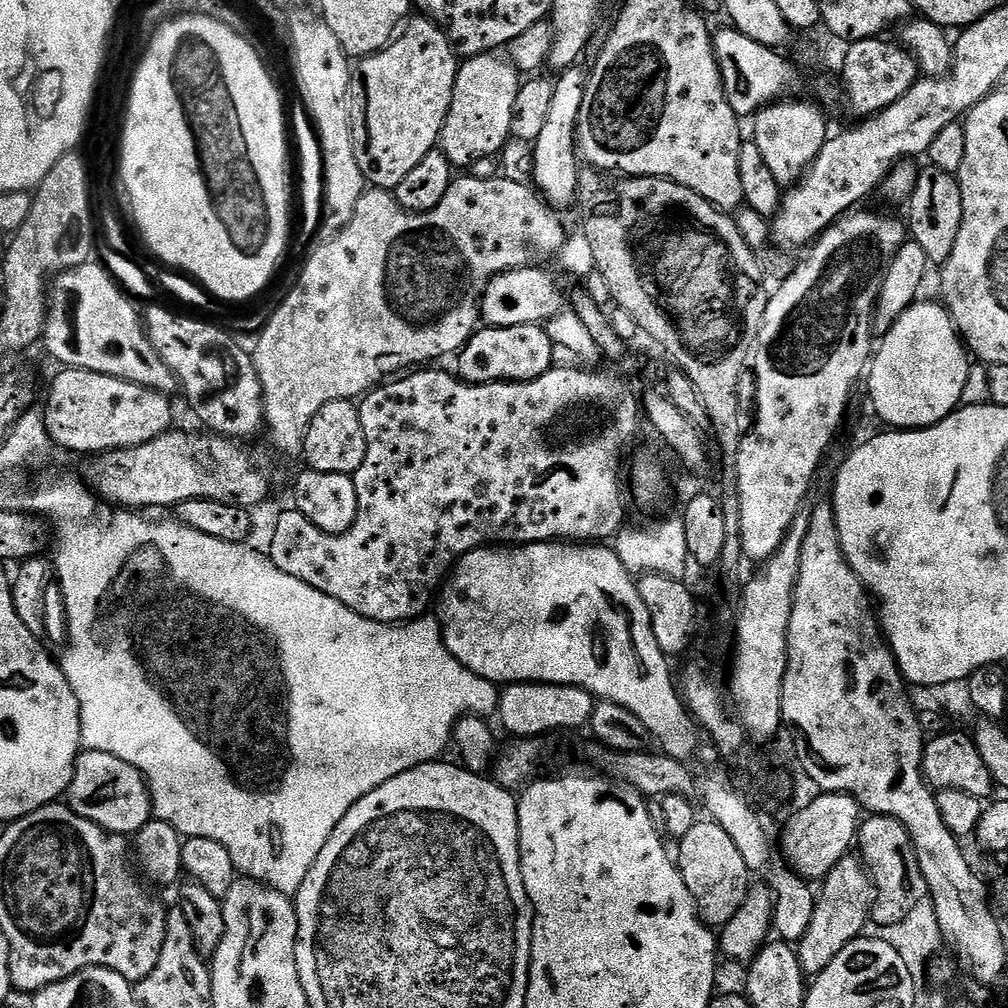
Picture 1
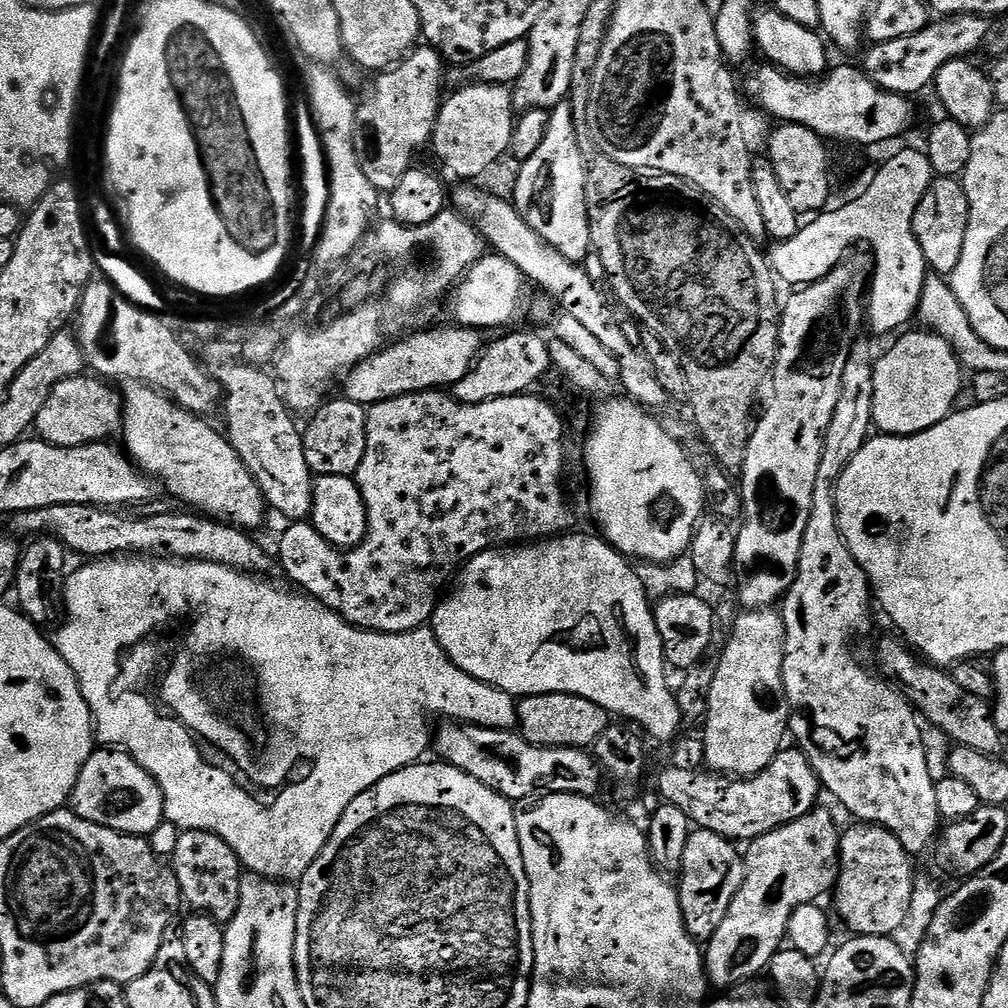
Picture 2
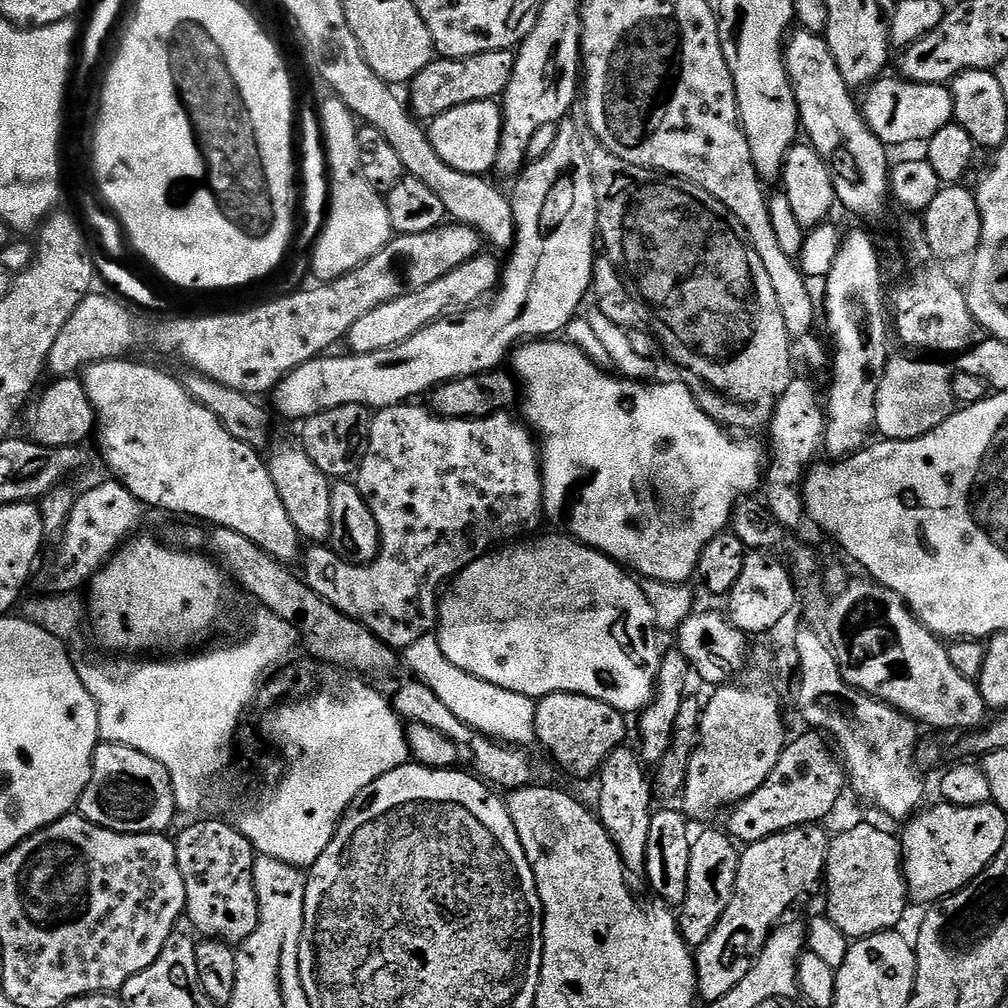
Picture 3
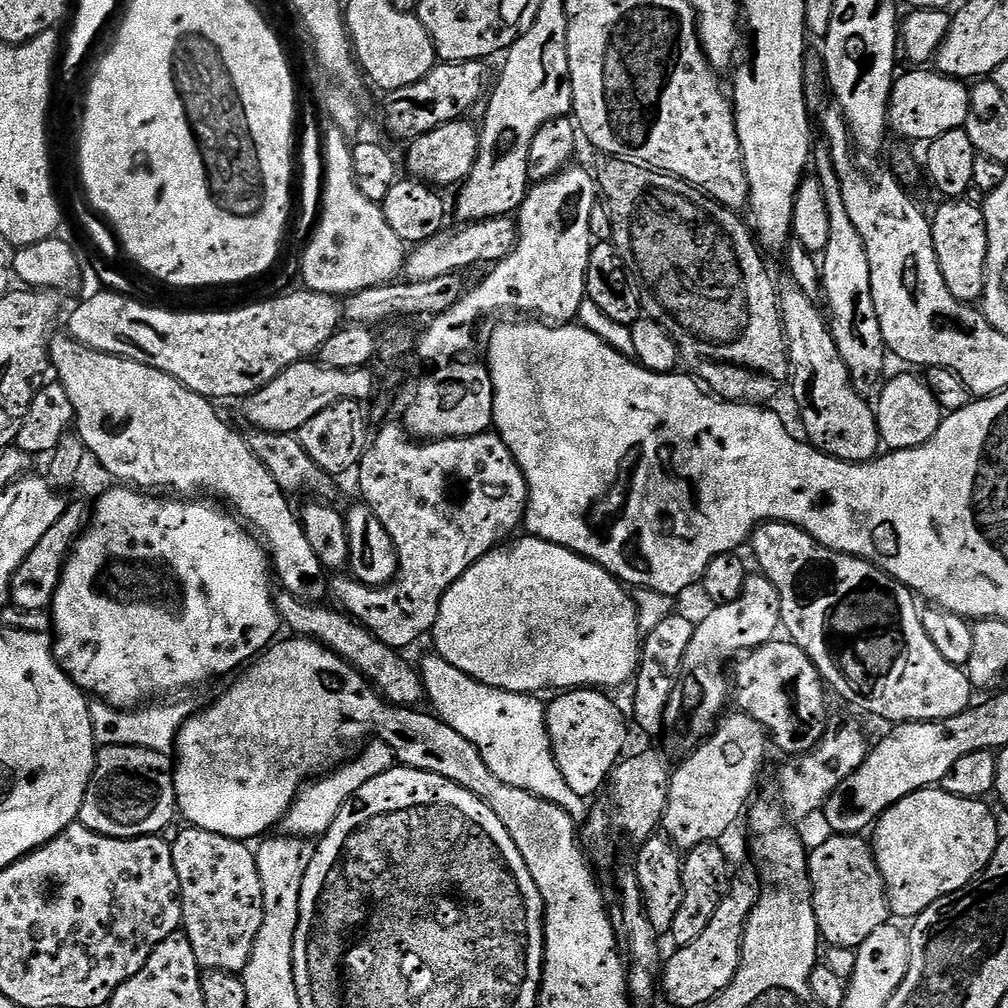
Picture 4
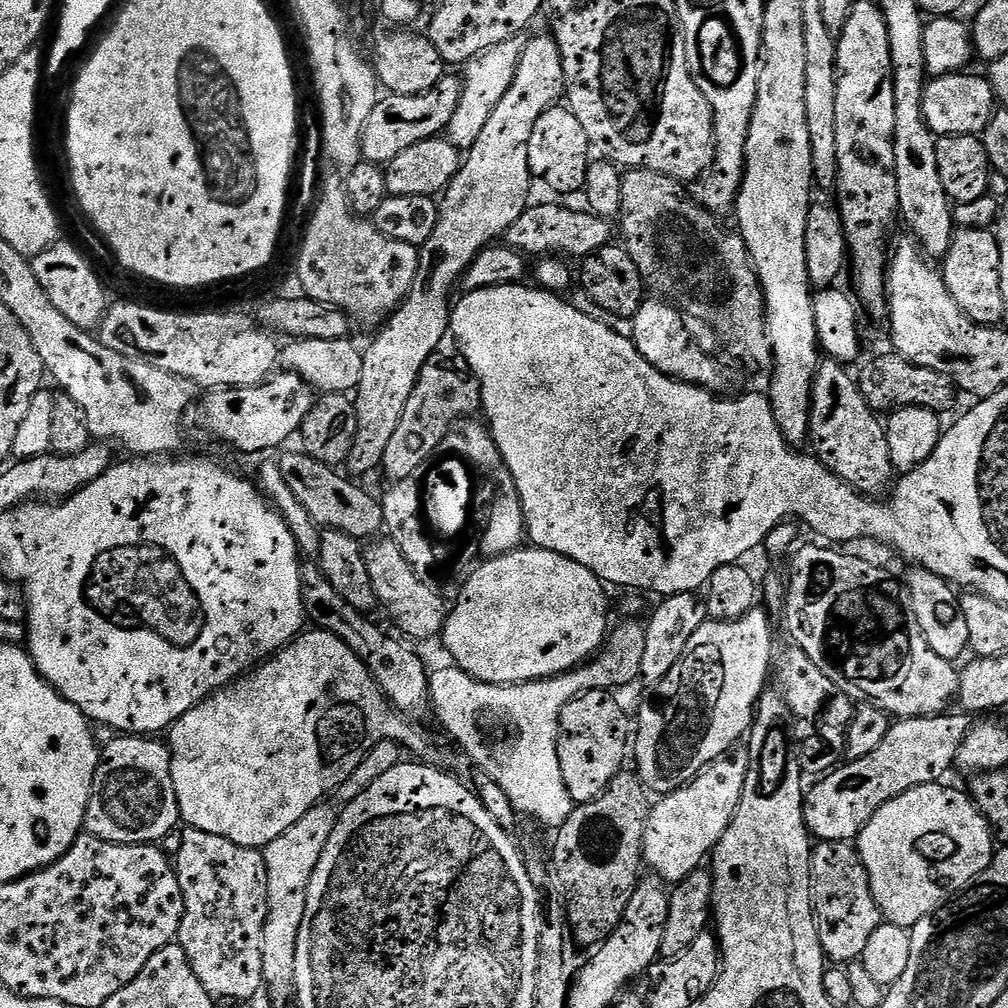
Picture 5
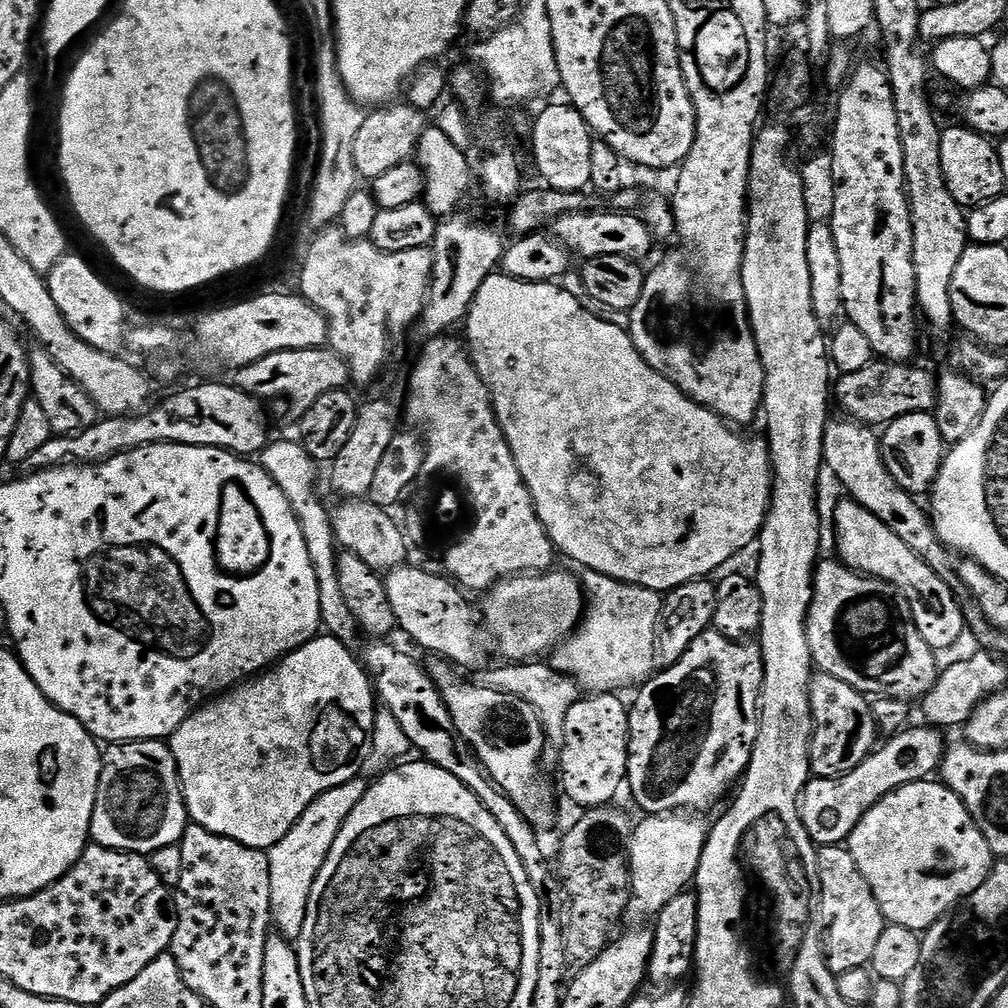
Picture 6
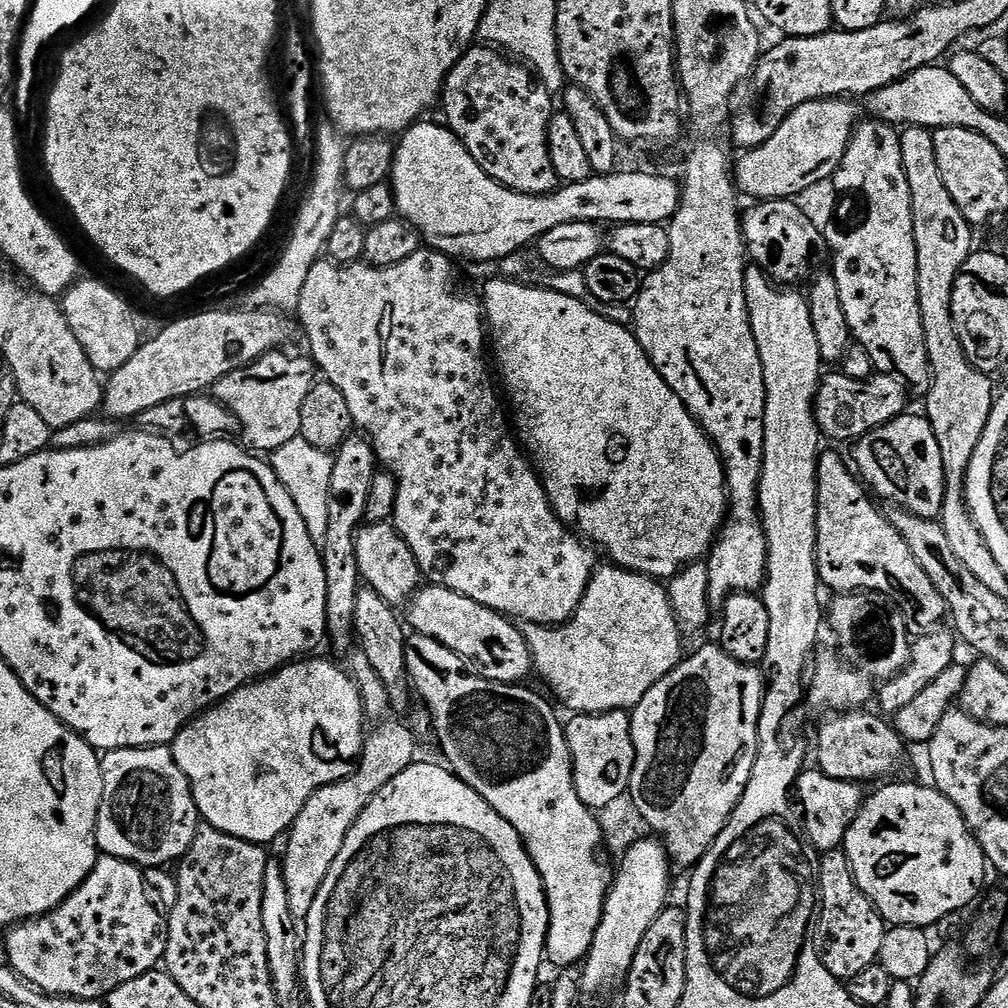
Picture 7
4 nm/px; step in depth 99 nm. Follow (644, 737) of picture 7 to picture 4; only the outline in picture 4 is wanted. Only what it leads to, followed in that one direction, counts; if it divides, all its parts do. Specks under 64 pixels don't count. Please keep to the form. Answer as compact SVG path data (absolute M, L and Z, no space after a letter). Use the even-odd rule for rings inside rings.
M763 574L749 575L744 584L744 592L734 602L718 604L711 609L713 612L704 621L695 625L693 640L684 658L684 666L680 671L679 680L673 693L670 694L669 704L665 706L664 725L662 733L662 748L669 757L688 757L697 746L704 743L716 729L718 721L725 715L724 703L730 700L730 676L724 673L724 663L735 661L737 657L753 648L768 644L777 635L781 627L780 599L774 582L770 582Z

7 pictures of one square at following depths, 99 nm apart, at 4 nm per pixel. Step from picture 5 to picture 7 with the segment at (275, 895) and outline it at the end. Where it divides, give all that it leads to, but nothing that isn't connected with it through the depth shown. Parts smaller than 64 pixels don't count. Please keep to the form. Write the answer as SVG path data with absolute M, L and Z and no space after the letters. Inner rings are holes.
M377 723L373 727L376 729L367 733L364 755L352 775L341 780L338 786L323 788L310 797L287 833L288 845L284 848L282 863L286 891L290 894L290 910L298 918L307 918L310 914L310 906L314 906L314 898L318 898L318 890L322 890L322 882L326 882L326 874L330 866L334 866L334 858L338 858L338 850L342 850L342 842L346 842L346 834L354 826L356 817L362 814L363 808L374 794L378 794L378 790L382 790L382 786L386 786L386 782L402 774L402 770L417 759L417 737L403 723L388 723Z

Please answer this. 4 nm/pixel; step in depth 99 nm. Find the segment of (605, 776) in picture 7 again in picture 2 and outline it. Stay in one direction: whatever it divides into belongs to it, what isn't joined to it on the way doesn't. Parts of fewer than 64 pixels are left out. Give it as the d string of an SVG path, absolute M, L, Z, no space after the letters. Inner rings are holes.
M538 694L523 697L516 705L518 731L532 744L551 748L588 748L610 723L610 713L602 706L574 694Z

